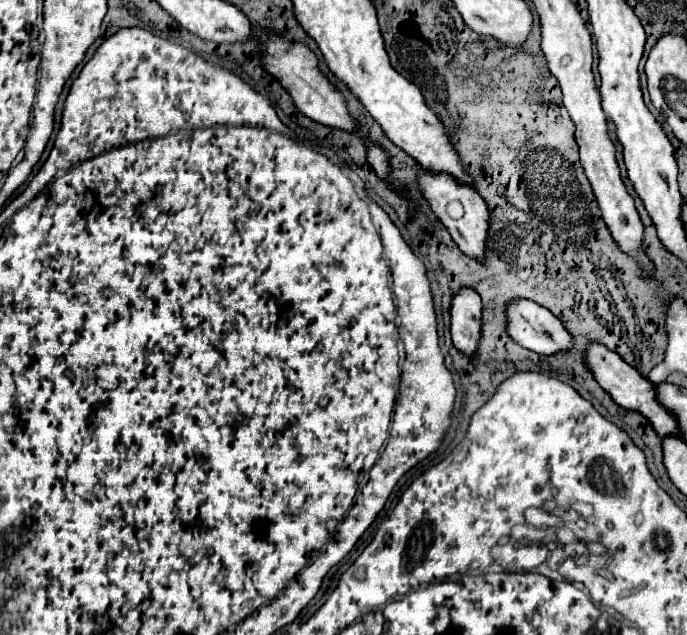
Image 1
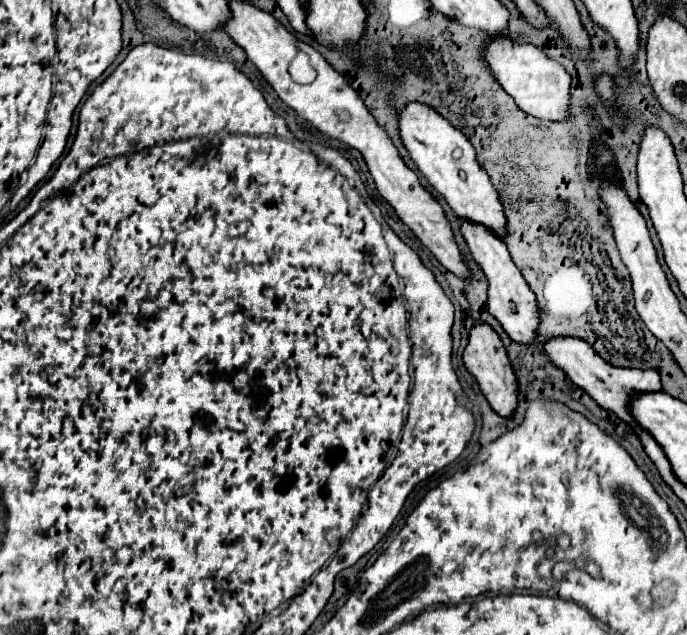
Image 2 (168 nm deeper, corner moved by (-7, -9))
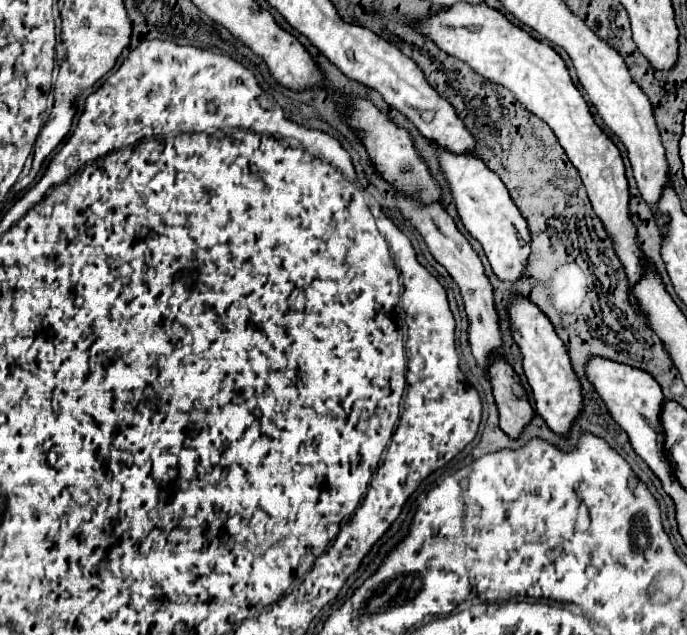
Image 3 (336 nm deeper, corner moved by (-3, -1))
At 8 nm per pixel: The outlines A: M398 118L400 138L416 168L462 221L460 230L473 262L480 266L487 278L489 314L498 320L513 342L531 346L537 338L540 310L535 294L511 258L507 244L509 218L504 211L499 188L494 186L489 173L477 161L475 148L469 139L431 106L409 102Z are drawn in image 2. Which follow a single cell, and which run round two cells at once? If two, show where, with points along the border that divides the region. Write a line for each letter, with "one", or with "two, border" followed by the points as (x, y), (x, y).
A: two, border (461, 220), (465, 219), (478, 223), (506, 242)

